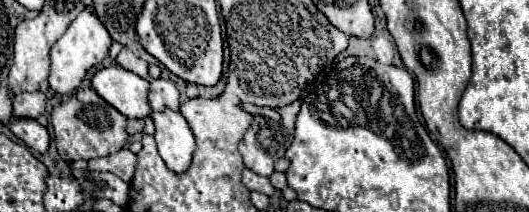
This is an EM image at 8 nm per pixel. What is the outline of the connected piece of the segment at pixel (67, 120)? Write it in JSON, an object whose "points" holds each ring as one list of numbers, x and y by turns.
{"points":[[78,89,68,101,60,103,52,111,52,125,56,133,56,149,64,161,106,157,120,151,128,143,126,117,106,103,94,89]]}

